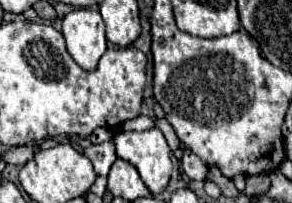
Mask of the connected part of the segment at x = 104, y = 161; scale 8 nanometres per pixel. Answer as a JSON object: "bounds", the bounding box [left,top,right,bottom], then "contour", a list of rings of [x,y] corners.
{"bounds":[83,142,117,176],"contour":[[[103,142],[103,144],[95,144],[95,146],[89,146],[83,150],[83,154],[93,162],[95,166],[95,172],[99,176],[107,176],[111,164],[117,160],[115,156],[115,146],[113,142]]]}

